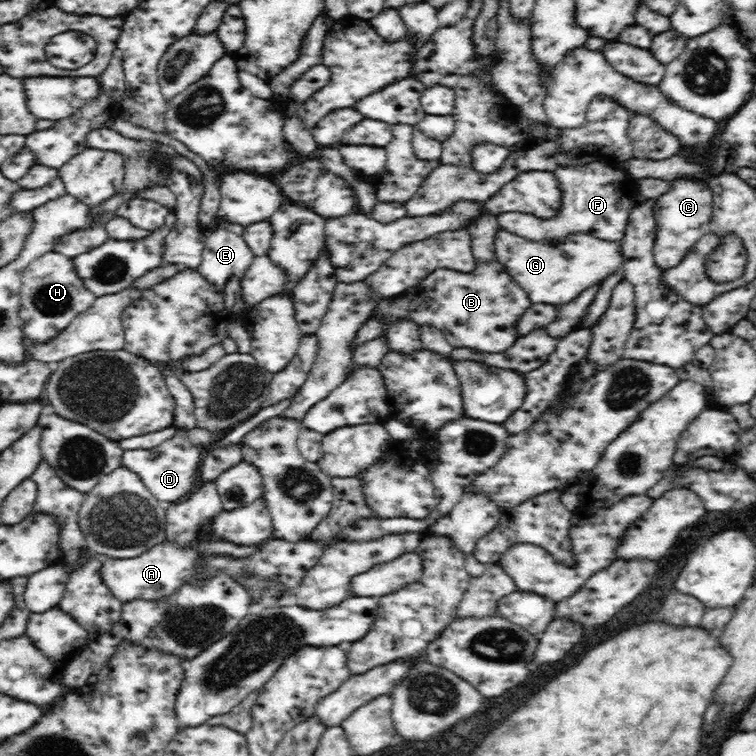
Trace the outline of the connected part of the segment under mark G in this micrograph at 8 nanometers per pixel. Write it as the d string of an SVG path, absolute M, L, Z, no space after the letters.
M499 228L493 241L496 258L528 292L532 302L568 304L578 298L582 290L603 282L610 274L623 271L621 241L608 241L588 233L572 233L557 241L546 241L526 239Z

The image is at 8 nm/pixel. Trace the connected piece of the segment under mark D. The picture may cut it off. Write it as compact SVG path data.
M184 430L176 432L172 440L152 448L152 450L126 450L122 456L122 466L134 472L146 488L158 499L161 504L167 505L184 499L190 494L195 480L199 480L198 466L201 465L200 448L192 446L188 434Z

